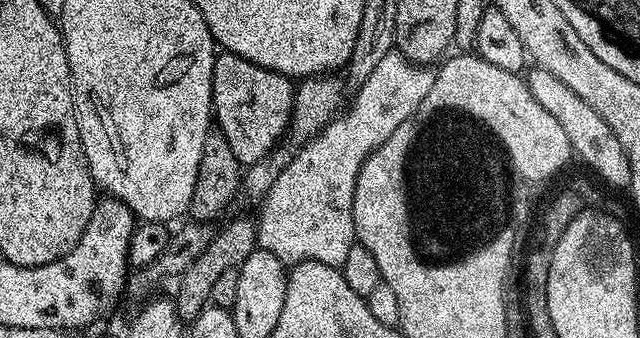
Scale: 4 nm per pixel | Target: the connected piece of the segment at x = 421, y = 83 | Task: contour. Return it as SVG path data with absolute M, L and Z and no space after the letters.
M392 50L389 54L385 54L385 58L381 58L381 62L377 62L377 67L373 70L373 74L369 74L369 78L365 78L365 82L359 89L354 93L355 101L351 104L351 109L348 110L347 113L336 115L334 119L331 120L330 123L324 125L322 129L306 145L304 145L303 148L300 149L300 151L296 154L296 156L293 158L291 163L289 163L289 166L286 166L285 170L281 171L281 174L278 175L277 180L273 183L272 189L269 190L267 196L264 196L264 198L261 200L261 206L263 206L263 209L260 210L259 216L257 215L257 227L255 229L255 238L258 244L258 247L263 248L265 251L267 251L269 254L273 254L275 257L278 258L282 262L282 264L288 265L288 266L294 266L296 264L300 264L301 262L305 262L306 260L312 260L313 262L325 262L329 266L333 266L334 268L339 268L344 262L345 257L349 255L349 250L357 243L355 239L355 227L353 226L353 190L357 186L357 174L361 170L361 166L367 161L370 156L372 156L378 148L385 142L385 138L389 138L389 134L393 134L393 130L397 130L397 126L401 126L405 121L412 119L416 114L415 111L418 113L420 109L423 107L423 103L425 102L425 94L429 94L429 86L433 86L433 82L435 81L435 74L436 69L431 66L424 66L422 64L412 64L410 60L407 60L404 58L403 55L400 54L397 50Z

